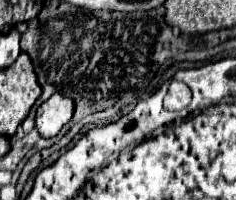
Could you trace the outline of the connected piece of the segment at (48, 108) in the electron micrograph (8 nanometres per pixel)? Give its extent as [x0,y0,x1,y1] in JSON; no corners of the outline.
[36,94,74,138]

